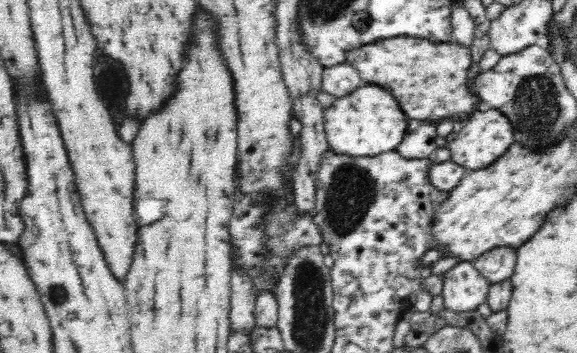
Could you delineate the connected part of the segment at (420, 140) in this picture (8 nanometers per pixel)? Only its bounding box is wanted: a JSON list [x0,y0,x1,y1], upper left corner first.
[394,120,437,159]

